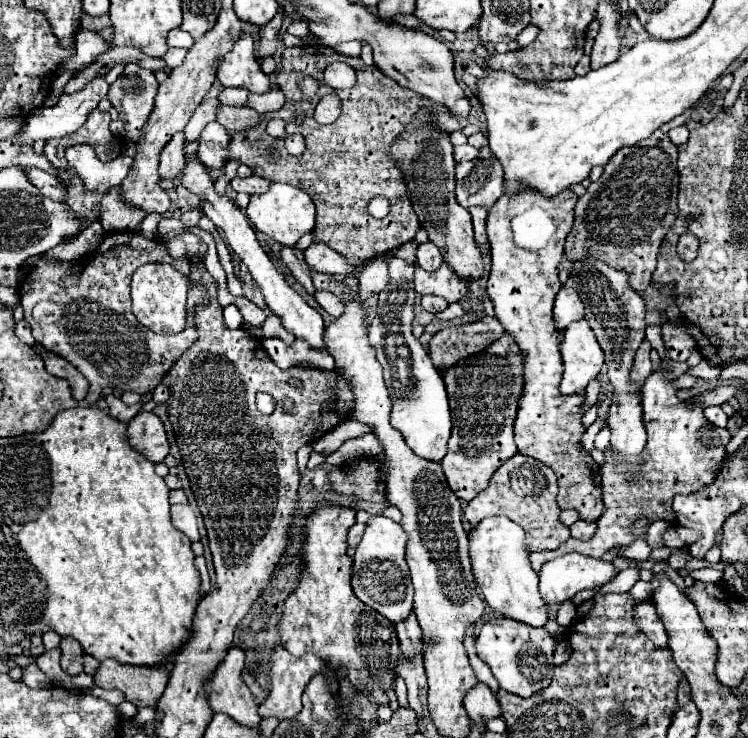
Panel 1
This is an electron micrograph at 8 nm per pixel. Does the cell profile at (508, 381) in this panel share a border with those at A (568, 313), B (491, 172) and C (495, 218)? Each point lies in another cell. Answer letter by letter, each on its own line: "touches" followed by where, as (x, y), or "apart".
A: apart
B: apart
C: touches (523, 387)

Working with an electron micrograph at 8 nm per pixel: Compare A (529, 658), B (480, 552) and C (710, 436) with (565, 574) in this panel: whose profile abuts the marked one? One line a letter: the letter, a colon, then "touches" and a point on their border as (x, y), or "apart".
A: apart
B: touches (539, 590)
C: touches (568, 553)

